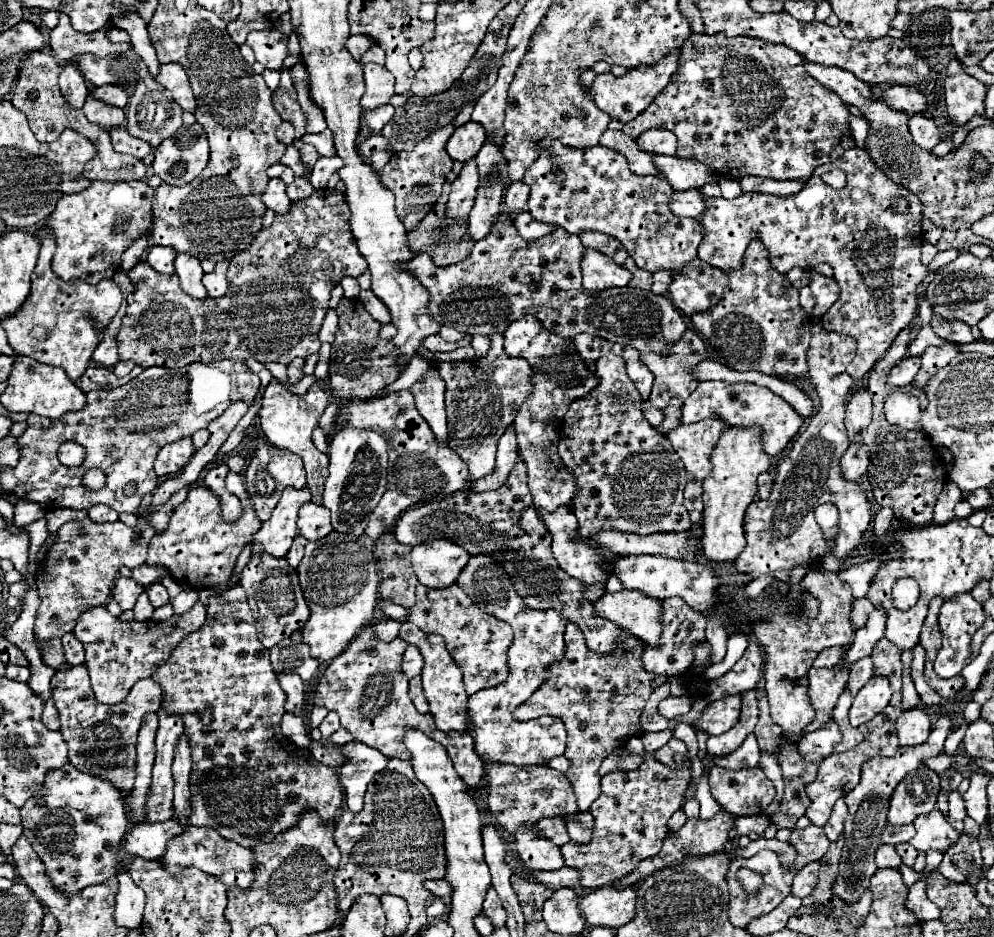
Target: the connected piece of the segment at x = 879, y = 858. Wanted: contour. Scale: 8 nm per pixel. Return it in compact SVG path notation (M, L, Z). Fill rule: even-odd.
M881 844L877 848L877 854L875 854L875 862L877 862L877 868L899 868L901 864L901 858L897 856L895 848L893 846L887 846L887 844Z

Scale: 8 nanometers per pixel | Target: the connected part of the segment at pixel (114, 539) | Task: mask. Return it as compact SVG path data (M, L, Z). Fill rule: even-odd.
M85 518L85 522L67 522L59 528L57 540L35 572L39 608L33 630L35 640L49 640L49 648L41 648L41 658L47 666L57 670L61 664L65 664L61 648L63 634L75 628L77 618L85 610L107 602L121 566L137 568L145 564L147 546L153 534L155 532L145 518L139 518L139 524L135 528L129 528L119 520L111 524L97 524L91 518Z

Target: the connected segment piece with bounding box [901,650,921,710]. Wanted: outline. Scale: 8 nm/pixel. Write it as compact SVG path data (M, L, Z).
M905 650L903 656L903 702L901 702L901 710L909 710L909 708L915 708L921 704L919 700L919 694L913 686L913 680L911 680L911 660L913 660L913 652L911 650Z

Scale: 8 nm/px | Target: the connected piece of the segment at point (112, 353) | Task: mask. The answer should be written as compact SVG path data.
M115 320L109 328L107 328L107 332L103 334L103 338L101 338L101 342L99 342L99 346L95 348L95 352L93 352L93 360L97 362L97 364L101 364L101 366L107 366L107 368L113 368L117 362L119 362L119 358L117 358L117 340L115 340L115 332L117 332L117 326L119 324L119 320Z

